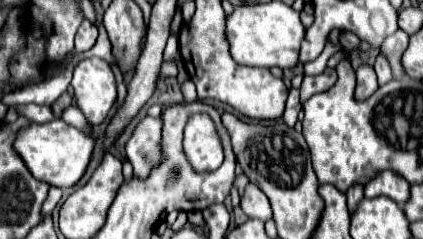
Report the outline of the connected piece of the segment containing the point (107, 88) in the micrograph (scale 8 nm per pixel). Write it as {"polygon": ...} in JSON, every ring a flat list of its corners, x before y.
{"polygon":[[90,57,76,65,72,77,76,105,92,125,100,125,116,101,116,81,108,63]]}

